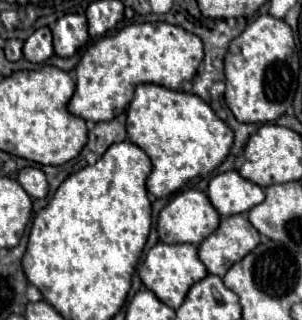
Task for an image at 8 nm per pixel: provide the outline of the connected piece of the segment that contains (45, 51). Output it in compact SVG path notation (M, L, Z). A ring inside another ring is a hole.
M39 28L35 30L23 44L23 56L29 62L43 64L53 54L53 42L51 42L51 30Z

